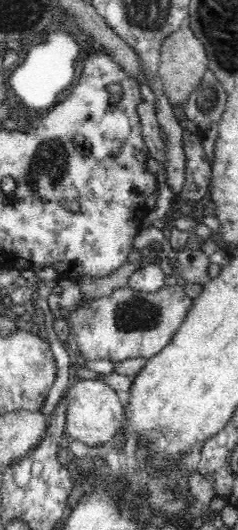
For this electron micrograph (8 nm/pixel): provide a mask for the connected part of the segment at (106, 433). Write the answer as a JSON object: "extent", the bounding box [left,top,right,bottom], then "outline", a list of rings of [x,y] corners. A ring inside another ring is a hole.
{"extent":[65,379,124,447],"outline":[[[96,379],[78,380],[66,395],[65,435],[90,447],[110,441],[120,429],[124,406],[108,384]]]}

